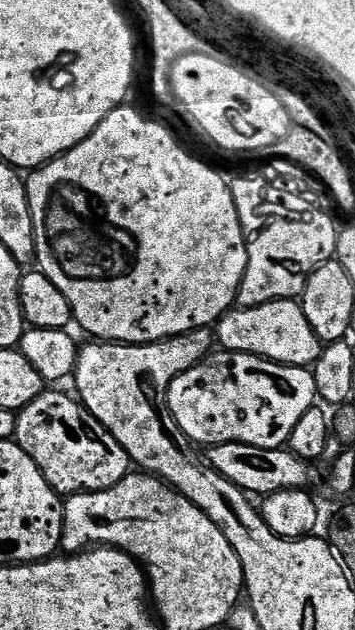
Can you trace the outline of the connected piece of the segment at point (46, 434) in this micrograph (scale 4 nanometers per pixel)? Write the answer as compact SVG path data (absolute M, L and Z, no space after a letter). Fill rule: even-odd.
M61 389L42 391L35 401L31 401L31 405L27 405L17 415L16 443L27 453L27 457L31 457L31 461L35 461L35 465L39 465L39 473L43 473L45 480L62 497L95 493L119 485L119 481L123 481L131 471L129 454L80 401L72 394L64 395L57 390Z

